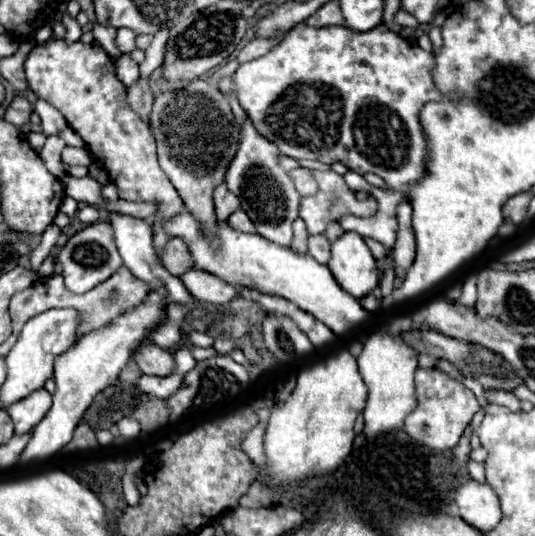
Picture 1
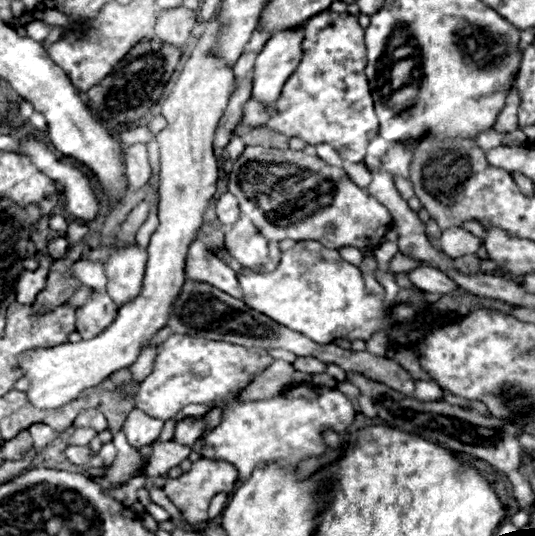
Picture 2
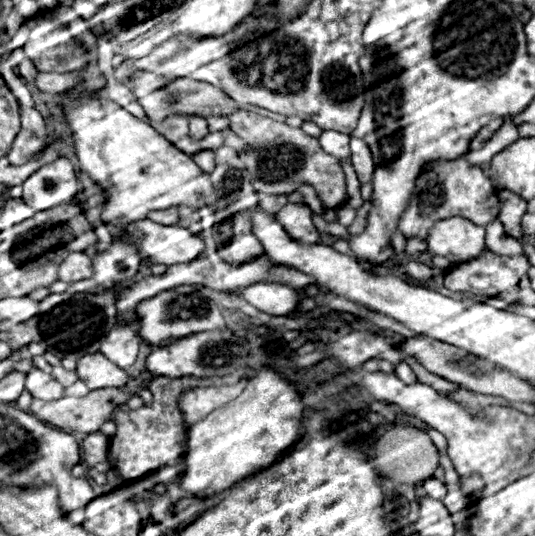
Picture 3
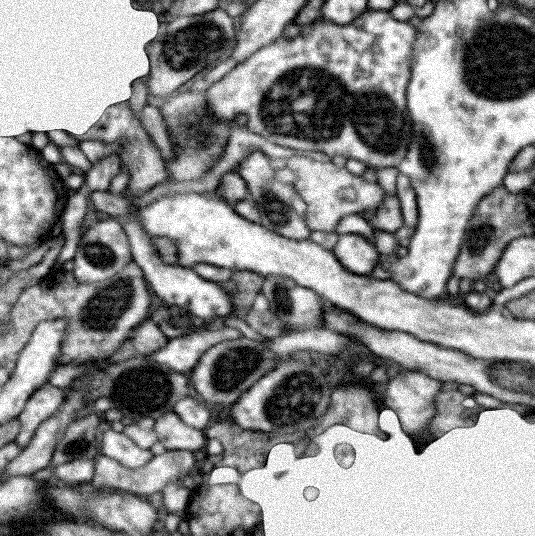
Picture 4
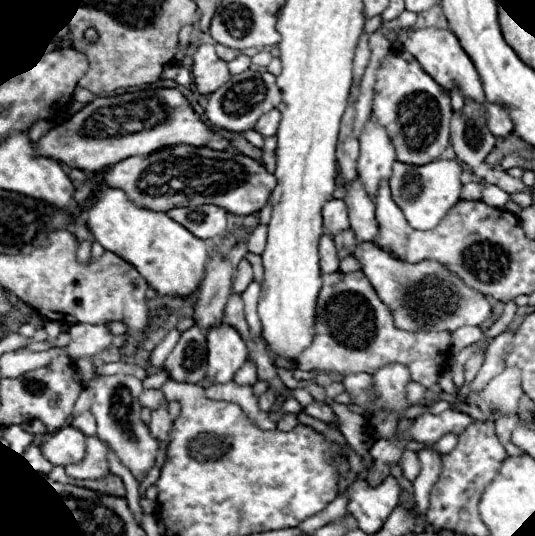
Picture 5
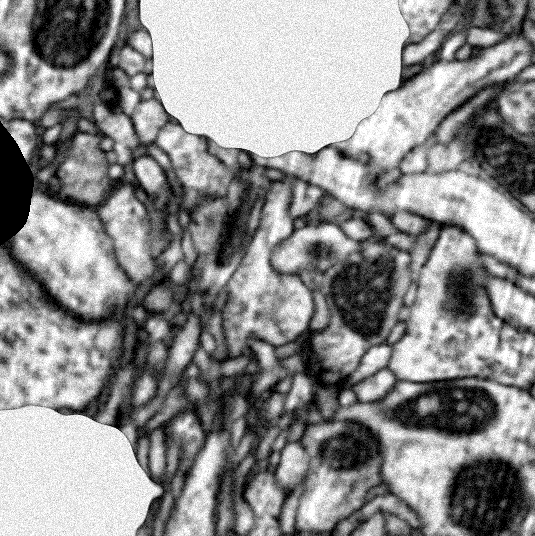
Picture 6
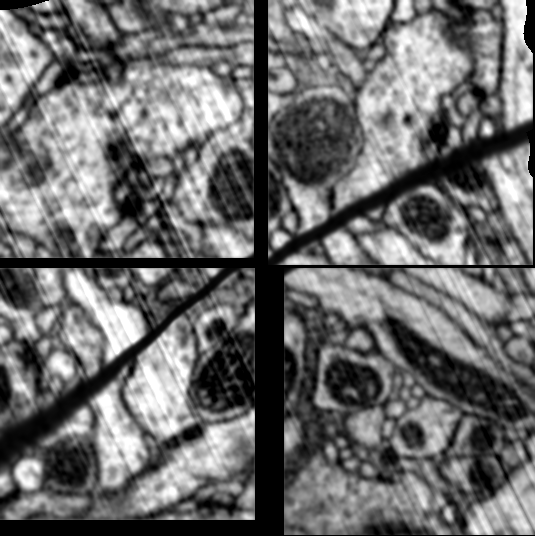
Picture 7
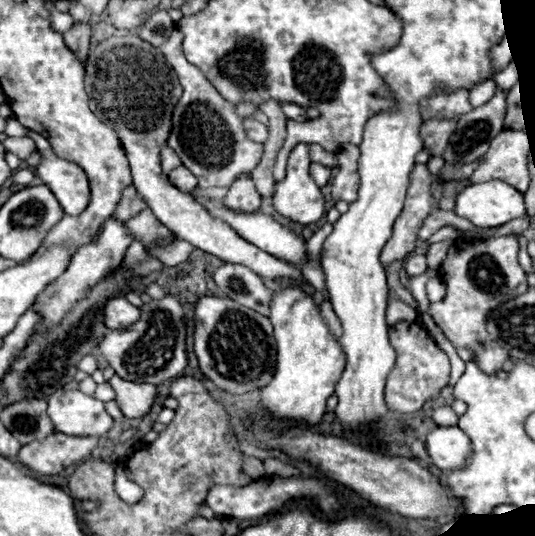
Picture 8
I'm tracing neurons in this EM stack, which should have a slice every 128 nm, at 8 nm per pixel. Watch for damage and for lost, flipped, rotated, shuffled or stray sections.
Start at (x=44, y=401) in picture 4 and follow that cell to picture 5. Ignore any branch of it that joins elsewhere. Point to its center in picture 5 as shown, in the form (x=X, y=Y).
(x=375, y=1)

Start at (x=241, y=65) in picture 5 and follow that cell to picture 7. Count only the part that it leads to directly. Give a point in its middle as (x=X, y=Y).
(x=392, y=410)

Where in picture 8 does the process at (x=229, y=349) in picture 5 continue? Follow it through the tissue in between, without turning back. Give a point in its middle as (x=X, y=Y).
(x=297, y=197)

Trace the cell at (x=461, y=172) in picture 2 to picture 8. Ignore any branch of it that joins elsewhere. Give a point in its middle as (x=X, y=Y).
(x=418, y=205)

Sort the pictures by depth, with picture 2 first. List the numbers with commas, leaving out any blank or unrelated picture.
2, 6, 3, 4, 1, 8, 7, 5

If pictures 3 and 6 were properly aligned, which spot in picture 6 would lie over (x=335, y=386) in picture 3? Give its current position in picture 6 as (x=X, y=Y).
(x=137, y=360)

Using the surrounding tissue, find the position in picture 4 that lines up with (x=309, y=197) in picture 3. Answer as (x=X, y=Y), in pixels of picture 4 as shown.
(x=360, y=234)

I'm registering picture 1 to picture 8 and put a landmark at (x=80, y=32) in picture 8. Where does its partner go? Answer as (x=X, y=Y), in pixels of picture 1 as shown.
(x=149, y=70)

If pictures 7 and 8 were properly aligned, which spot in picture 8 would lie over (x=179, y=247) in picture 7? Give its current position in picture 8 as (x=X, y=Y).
(x=274, y=177)

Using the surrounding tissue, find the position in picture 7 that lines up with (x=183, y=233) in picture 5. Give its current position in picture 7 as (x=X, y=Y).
(x=189, y=338)

